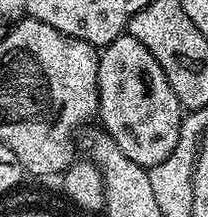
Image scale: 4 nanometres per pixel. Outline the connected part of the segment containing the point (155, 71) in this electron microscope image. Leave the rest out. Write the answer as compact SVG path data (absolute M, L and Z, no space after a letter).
M124 33L100 52L98 95L104 130L133 163L148 169L164 162L176 149L182 129L182 105L157 59L133 36Z

